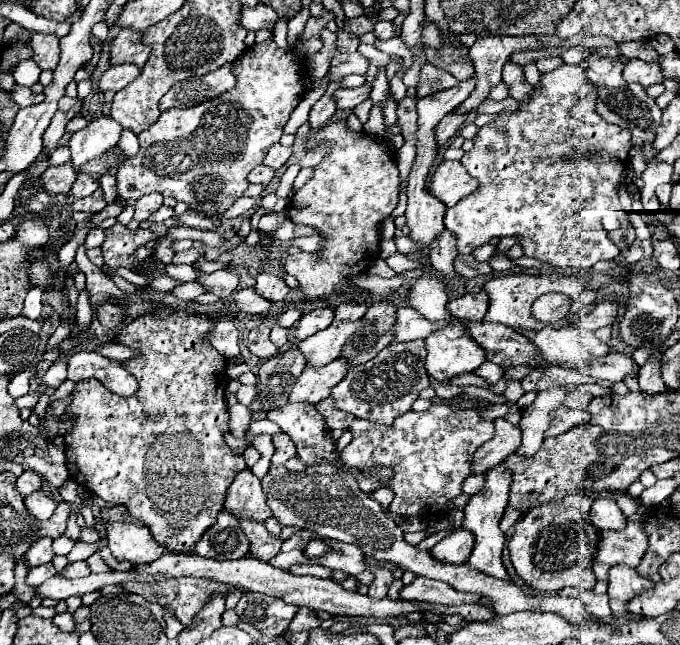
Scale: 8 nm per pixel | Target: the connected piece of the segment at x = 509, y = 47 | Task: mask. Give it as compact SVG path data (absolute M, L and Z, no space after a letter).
M576 34L567 39L560 39L556 36L545 36L545 35L529 35L529 36L486 36L486 38L478 38L474 42L474 46L468 50L472 62L474 62L474 68L476 68L476 74L478 74L478 84L476 84L476 90L470 94L470 98L466 98L464 104L458 106L458 110L454 110L454 114L468 114L472 112L474 108L478 108L486 98L488 98L488 88L492 86L498 86L502 82L500 78L500 72L502 72L502 66L506 64L508 56L512 52L518 52L518 50L540 50L540 48L546 48L551 46L564 46L567 48L575 47L580 44L576 44L578 38L584 38L585 34Z

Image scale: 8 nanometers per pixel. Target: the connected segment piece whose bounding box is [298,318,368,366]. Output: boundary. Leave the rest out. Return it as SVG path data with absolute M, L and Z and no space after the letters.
M364 318L356 322L332 322L328 328L320 330L320 334L314 334L312 338L302 340L298 346L302 354L308 358L310 366L324 366L332 360L336 360L344 348L344 344L364 330L368 324Z

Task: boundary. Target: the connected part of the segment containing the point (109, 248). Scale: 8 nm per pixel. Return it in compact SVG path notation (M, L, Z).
M116 222L112 228L106 230L106 240L100 246L102 254L104 254L104 264L118 268L132 268L136 264L140 264L140 260L134 258L134 250L138 246L144 246L148 240L158 240L158 236L150 230L138 228L138 230L130 230L124 224Z

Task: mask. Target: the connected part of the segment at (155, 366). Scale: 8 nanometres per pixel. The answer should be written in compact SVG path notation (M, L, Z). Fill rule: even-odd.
M158 304L152 312L126 324L114 338L114 342L138 352L134 358L120 362L138 380L136 394L120 398L106 390L100 380L88 378L76 384L72 402L66 406L66 412L72 418L72 428L64 436L70 476L104 502L128 506L130 514L150 528L156 542L174 552L192 552L194 542L198 542L204 530L216 522L216 514L224 506L232 478L246 468L244 458L234 456L222 438L222 434L228 432L228 364L206 340L206 334L214 326L216 320L204 314L190 314Z

